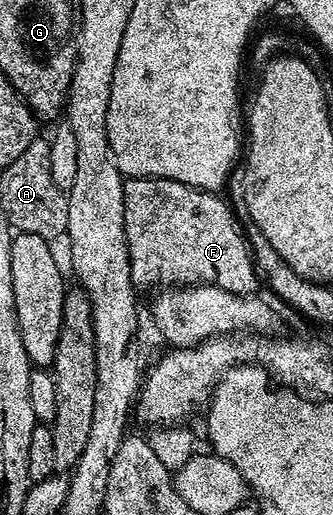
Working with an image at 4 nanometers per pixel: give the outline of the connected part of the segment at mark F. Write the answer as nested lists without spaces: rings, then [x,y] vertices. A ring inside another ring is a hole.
[[[149,176],[127,179],[124,183],[124,234],[130,259],[130,277],[135,287],[149,284],[178,286],[183,282],[210,284],[234,295],[248,296],[259,287],[260,277],[254,270],[254,257],[245,235],[234,218],[234,210],[221,195],[203,192],[175,180],[160,180]]]

